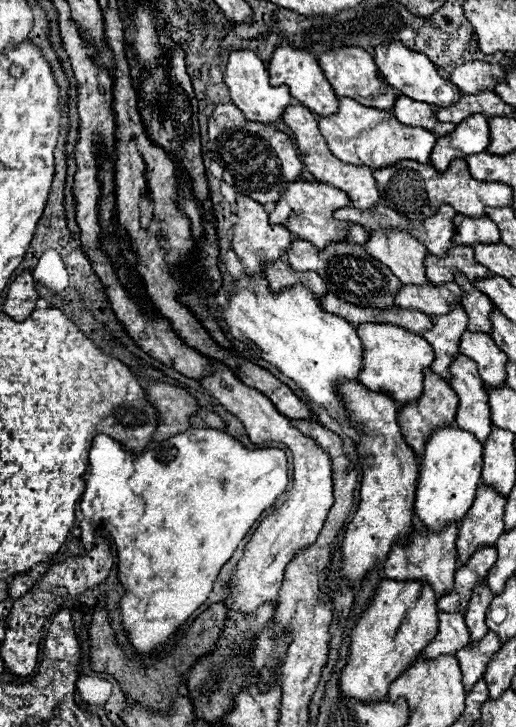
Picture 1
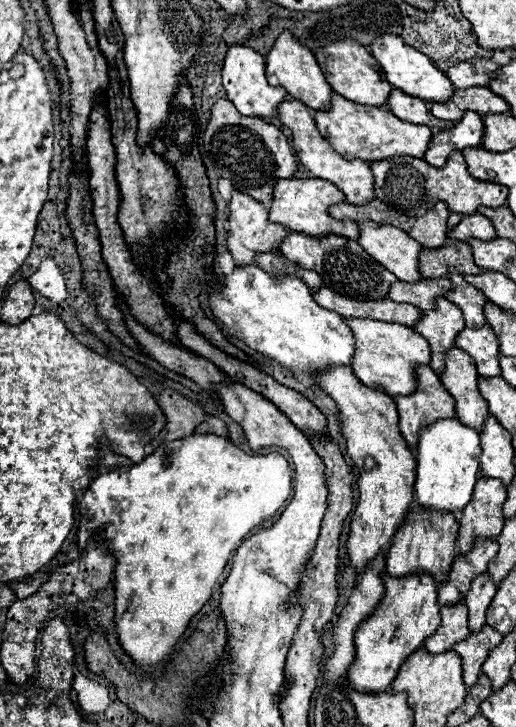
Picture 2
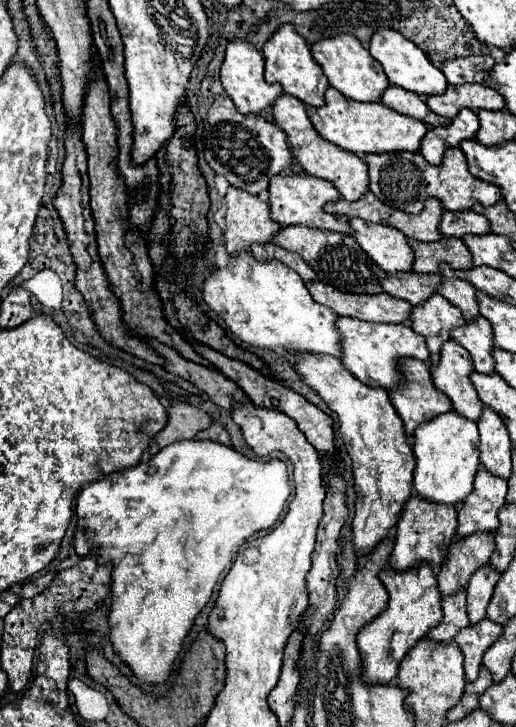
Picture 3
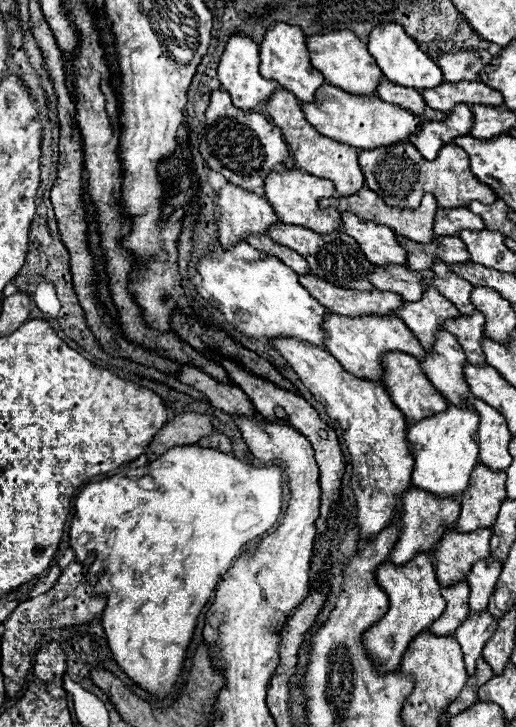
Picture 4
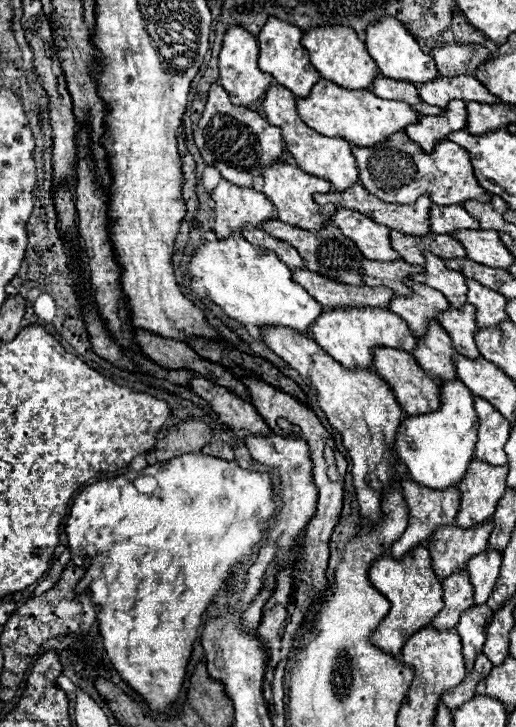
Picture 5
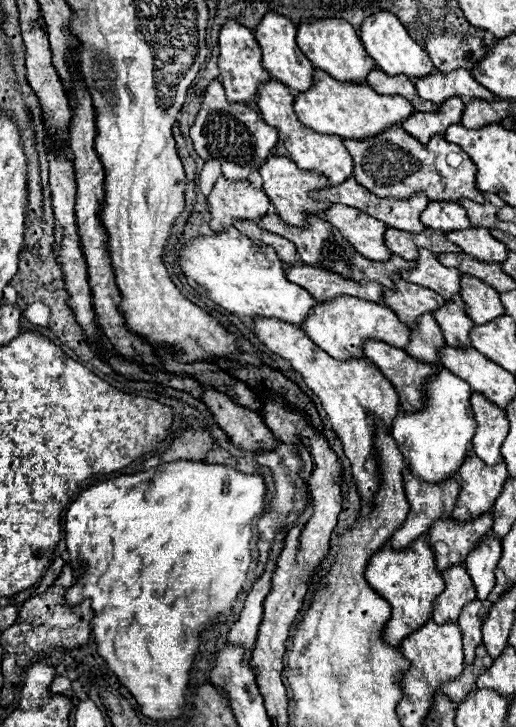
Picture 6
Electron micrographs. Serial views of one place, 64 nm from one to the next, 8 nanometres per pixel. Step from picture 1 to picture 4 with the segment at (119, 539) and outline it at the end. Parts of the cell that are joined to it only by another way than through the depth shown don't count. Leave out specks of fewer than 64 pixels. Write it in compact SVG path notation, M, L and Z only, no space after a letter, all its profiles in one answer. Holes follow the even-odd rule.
M198 444L174 446L142 468L146 470L128 470L122 476L116 474L84 486L74 504L70 546L76 552L76 560L86 560L92 552L94 564L102 564L96 592L106 594L108 600L102 612L102 626L114 660L140 688L162 700L172 692L180 676L196 620L222 574L242 554L244 544L276 524L282 510L284 480L280 466L256 468L232 454ZM142 476L152 476L156 488L142 490L138 486Z

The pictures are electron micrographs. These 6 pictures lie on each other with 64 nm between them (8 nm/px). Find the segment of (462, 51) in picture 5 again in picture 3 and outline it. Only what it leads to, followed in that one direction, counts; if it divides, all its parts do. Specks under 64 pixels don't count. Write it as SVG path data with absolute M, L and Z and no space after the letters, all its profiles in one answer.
M468 56L468 58L456 58L444 62L444 74L446 80L454 86L458 84L482 84L486 74L480 72L490 72L496 62L490 56Z

